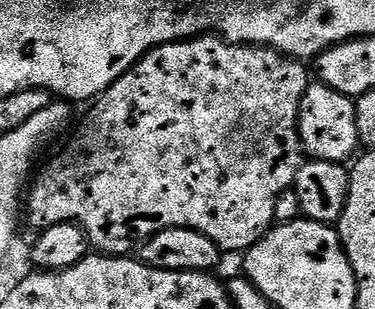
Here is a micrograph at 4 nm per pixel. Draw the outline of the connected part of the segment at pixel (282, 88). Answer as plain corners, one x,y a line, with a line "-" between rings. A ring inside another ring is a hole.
201,34
191,40
176,40
152,49
112,87
104,91
91,105
88,117
80,124
80,129
72,136
72,141
45,166
31,181
26,196
26,220
36,230
53,228
56,224
79,224
84,229
89,245
97,253
109,256
122,256
132,251
149,236
167,228
193,228
220,247
221,253
243,253
262,239
273,227
276,220
275,207
279,196
296,183
296,175
301,164
305,163
304,145
300,143
300,103
306,94
310,77
303,63
294,56
288,56
276,48
265,48
258,44
234,44
219,34

